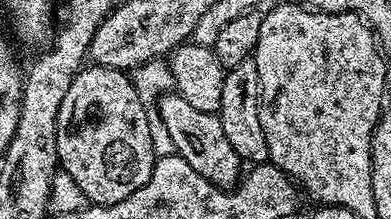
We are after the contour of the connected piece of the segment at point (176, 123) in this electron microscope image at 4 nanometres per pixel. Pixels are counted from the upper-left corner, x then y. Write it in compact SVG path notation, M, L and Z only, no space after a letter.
M176 94L158 97L156 114L164 122L168 134L172 137L172 146L176 155L184 158L200 178L208 178L218 188L233 189L244 175L244 161L232 150L232 142L228 142L224 134L224 126L220 118L213 112L196 110L184 98Z

